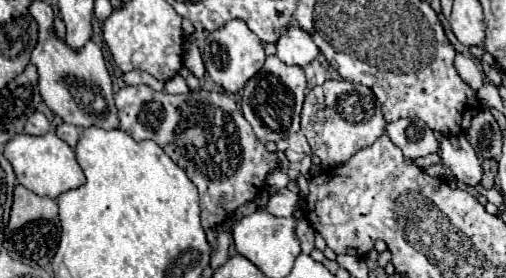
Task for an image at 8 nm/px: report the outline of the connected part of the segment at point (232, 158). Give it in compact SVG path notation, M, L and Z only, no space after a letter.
M124 86L114 96L118 108L120 128L130 132L134 140L154 140L194 182L200 192L200 208L202 208L202 226L214 228L222 224L238 206L254 200L260 188L266 182L266 176L276 168L288 170L288 158L284 152L268 152L266 146L254 136L250 124L242 116L236 100L226 94L214 90L196 90L188 94L168 94L168 92L154 92L150 86Z

